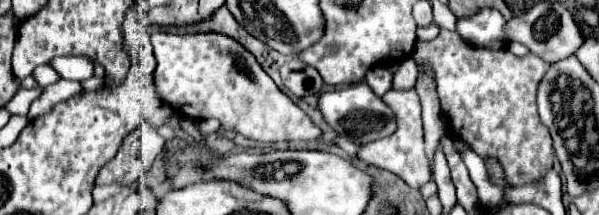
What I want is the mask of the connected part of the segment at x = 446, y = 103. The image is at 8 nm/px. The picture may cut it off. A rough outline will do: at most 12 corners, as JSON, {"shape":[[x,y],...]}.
{"shape":[[442,29],[412,53],[450,131],[510,187],[554,165],[538,55]]}

